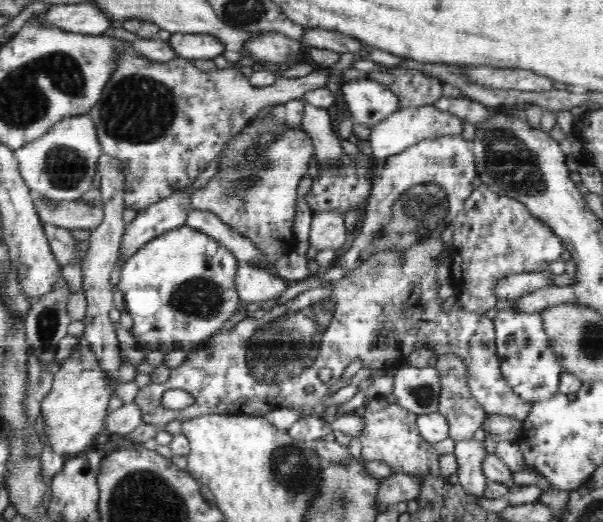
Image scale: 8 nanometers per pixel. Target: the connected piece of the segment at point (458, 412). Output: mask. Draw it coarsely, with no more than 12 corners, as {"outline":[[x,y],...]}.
{"outline":[[440,355],[438,413],[448,437],[472,439],[488,414],[472,398],[463,360]]}

